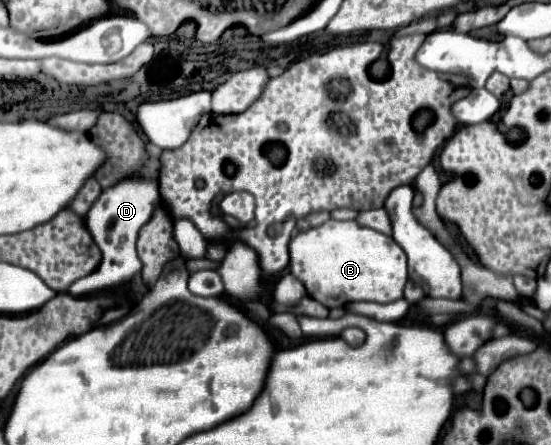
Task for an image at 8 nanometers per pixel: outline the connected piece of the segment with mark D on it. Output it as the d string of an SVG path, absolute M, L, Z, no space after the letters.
M129 179L127 183L119 183L119 187L111 187L111 191L101 193L101 197L89 209L85 223L93 241L103 253L103 261L99 265L99 271L95 271L95 275L77 279L69 287L71 295L79 293L77 297L83 297L83 295L107 291L109 287L127 285L141 271L141 259L137 257L135 241L139 229L147 223L147 219L151 219L155 203L159 203L159 191L153 179Z

